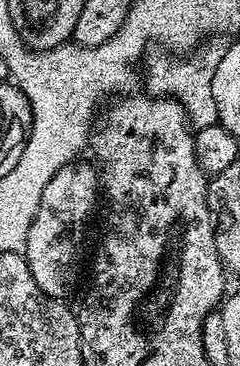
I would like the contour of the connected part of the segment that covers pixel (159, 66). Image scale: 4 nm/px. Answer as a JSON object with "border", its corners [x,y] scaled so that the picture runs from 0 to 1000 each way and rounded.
{"border":[[[892,107],[863,109],[788,150],[746,153],[758,156],[746,167],[721,167],[708,158],[721,153],[692,139],[642,145],[625,158],[613,153],[600,167],[608,232],[629,243],[613,246],[663,265],[708,265],[725,276],[746,276],[813,355],[908,339],[908,279],[917,265],[900,251],[900,213],[908,208],[908,175],[933,134],[921,120],[908,126],[900,115],[904,109]]]}

